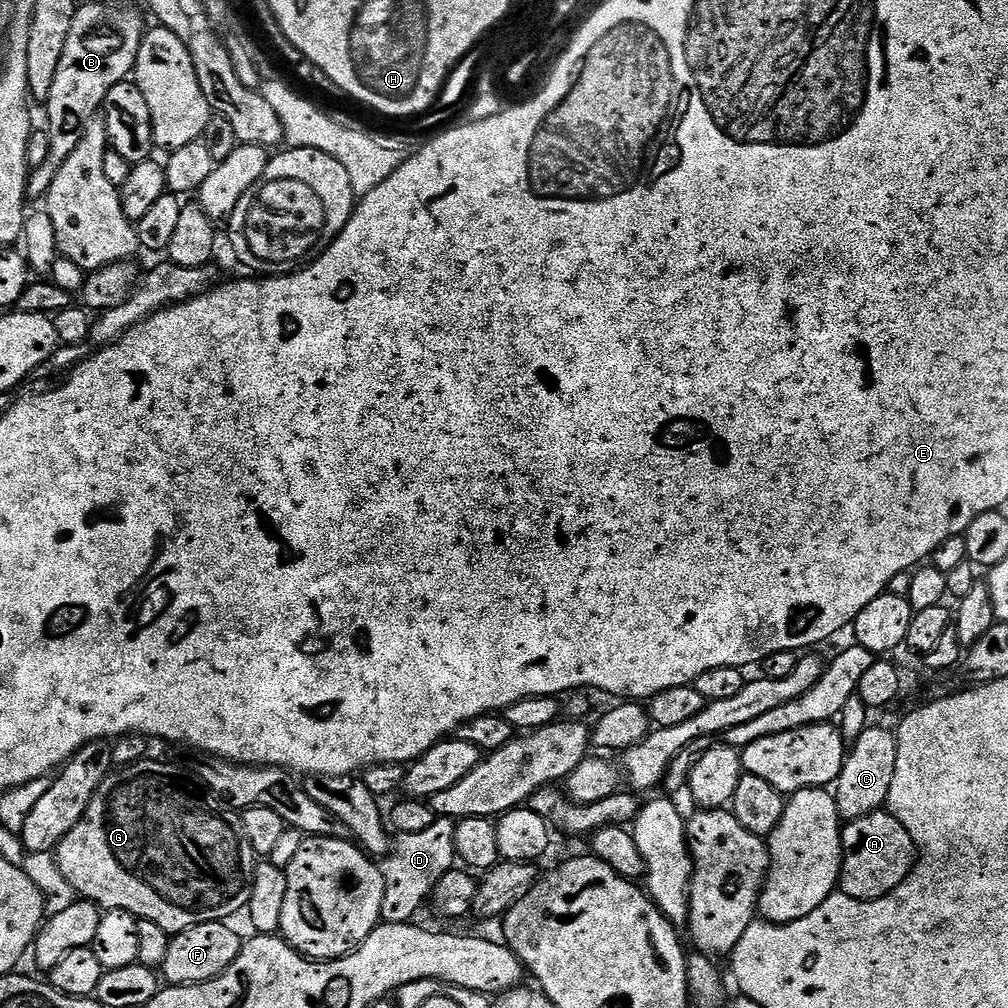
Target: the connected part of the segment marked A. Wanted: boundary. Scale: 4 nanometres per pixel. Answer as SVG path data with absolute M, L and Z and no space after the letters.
M887 810L871 812L857 820L847 821L843 825L842 831L844 833L844 861L838 888L853 902L867 902L882 898L886 894L890 894L912 873L912 867L916 865L918 859L916 843L910 838L906 826L902 826L902 822L898 822L898 818L894 818L891 812Z

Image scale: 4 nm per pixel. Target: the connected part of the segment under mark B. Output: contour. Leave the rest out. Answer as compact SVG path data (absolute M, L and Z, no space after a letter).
M81 3L77 7L74 22L70 26L70 38L66 38L66 50L62 50L58 74L54 74L54 86L50 86L46 101L50 154L46 154L46 162L42 162L42 166L29 171L29 201L39 196L40 199L47 197L62 162L74 154L78 142L82 142L86 130L103 109L106 94L133 75L140 39L144 37L145 31L146 23L140 17L139 10L128 4Z

